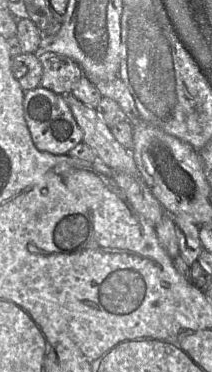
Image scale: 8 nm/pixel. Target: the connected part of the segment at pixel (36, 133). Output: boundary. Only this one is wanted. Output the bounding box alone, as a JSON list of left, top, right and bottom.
[23,86,83,155]

